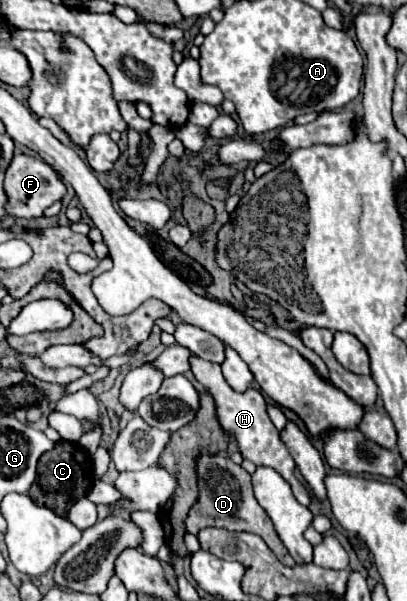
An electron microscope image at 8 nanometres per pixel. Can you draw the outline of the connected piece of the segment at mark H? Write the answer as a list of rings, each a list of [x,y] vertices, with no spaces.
[[[197,356],[191,358],[191,370],[193,370],[195,378],[213,396],[213,400],[215,400],[215,416],[217,416],[221,428],[225,430],[225,434],[229,434],[237,442],[241,456],[245,460],[251,460],[257,466],[271,466],[271,468],[275,468],[291,484],[295,498],[303,506],[309,506],[311,504],[311,494],[303,486],[303,482],[299,482],[295,478],[295,460],[287,452],[285,444],[279,440],[279,432],[277,432],[277,428],[273,426],[273,422],[269,420],[269,416],[265,412],[265,398],[263,398],[261,390],[249,388],[247,392],[235,392],[227,384],[227,380],[223,378],[223,372],[221,372],[221,366],[219,364],[209,362],[209,360],[203,360],[203,358],[197,358]]]

